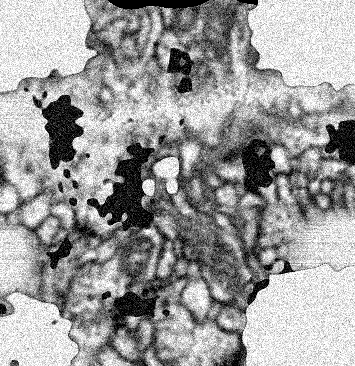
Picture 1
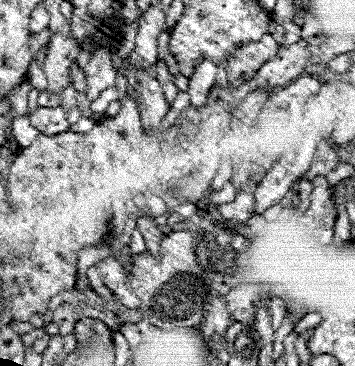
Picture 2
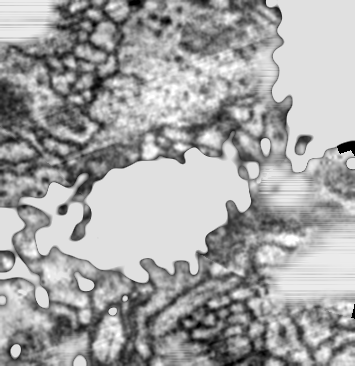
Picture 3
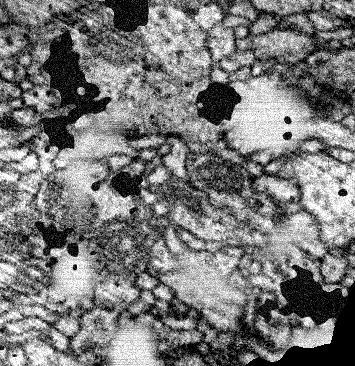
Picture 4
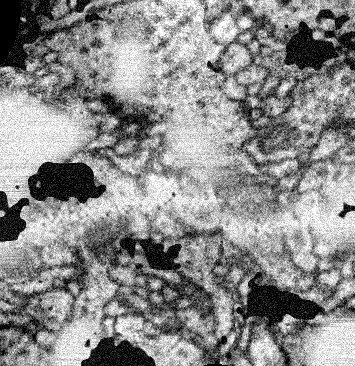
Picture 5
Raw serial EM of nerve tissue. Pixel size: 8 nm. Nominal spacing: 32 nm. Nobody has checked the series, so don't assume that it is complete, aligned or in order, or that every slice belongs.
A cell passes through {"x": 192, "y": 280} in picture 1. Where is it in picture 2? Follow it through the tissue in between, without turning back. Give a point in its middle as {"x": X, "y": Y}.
{"x": 201, "y": 82}

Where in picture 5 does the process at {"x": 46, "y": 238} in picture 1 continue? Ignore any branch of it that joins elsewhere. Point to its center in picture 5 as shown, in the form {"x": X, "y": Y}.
{"x": 253, "y": 74}

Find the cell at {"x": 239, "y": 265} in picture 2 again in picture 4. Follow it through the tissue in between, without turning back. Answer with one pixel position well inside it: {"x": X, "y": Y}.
{"x": 119, "y": 253}

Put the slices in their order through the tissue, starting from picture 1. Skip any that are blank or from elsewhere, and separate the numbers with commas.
1, 5, 3, 4, 2

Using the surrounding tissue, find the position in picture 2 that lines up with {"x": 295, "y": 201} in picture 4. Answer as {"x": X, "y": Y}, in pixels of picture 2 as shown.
{"x": 217, "y": 62}

